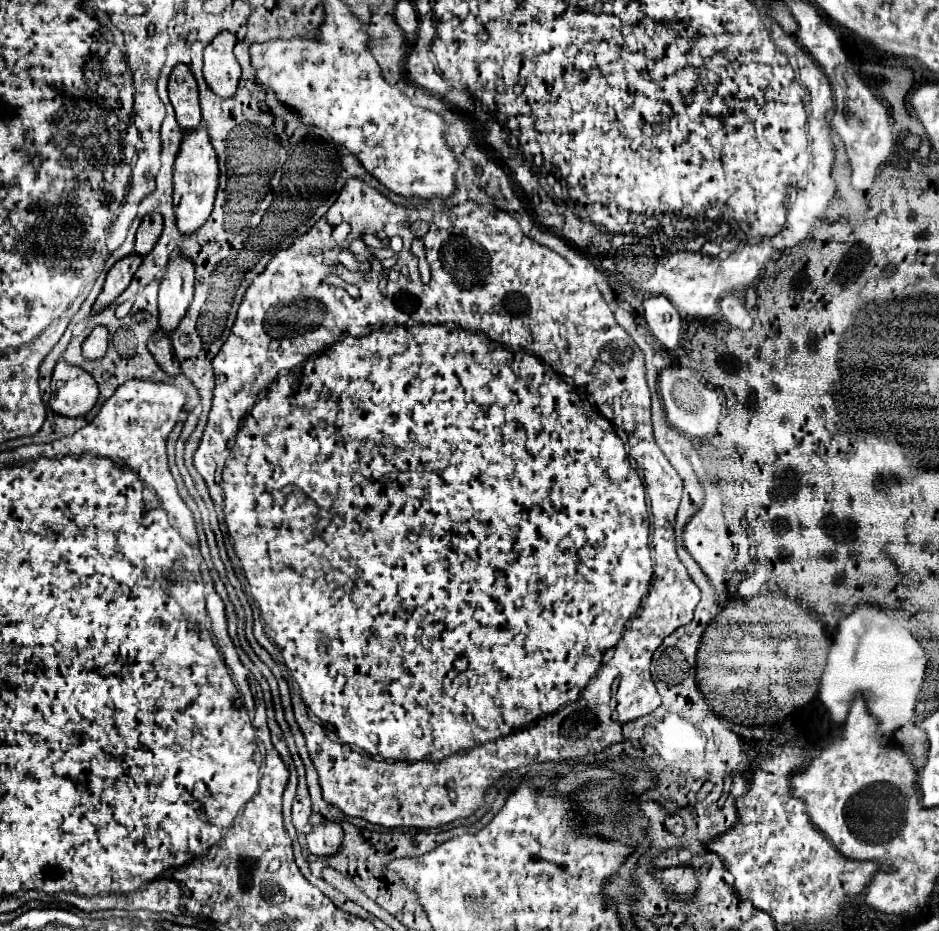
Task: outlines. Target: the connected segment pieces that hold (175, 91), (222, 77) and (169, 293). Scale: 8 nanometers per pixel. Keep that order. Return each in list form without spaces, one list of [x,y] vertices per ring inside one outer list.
[[[178,64],[172,70],[168,82],[168,94],[180,128],[184,132],[188,132],[188,128],[198,128],[202,122],[200,104],[198,104],[198,84],[188,66]]]
[[[220,32],[204,50],[204,80],[222,98],[234,96],[240,80],[240,64],[232,54],[236,36]]]
[[[178,256],[168,264],[160,284],[158,308],[160,308],[160,330],[172,334],[186,314],[194,294],[194,266],[184,256]]]

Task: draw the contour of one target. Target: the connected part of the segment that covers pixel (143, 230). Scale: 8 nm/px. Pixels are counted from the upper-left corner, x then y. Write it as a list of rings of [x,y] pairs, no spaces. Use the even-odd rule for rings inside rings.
[[[156,212],[144,216],[142,218],[142,224],[140,224],[138,232],[136,232],[134,252],[138,256],[146,256],[154,248],[154,244],[158,242],[160,234],[162,234],[162,216],[156,214]]]

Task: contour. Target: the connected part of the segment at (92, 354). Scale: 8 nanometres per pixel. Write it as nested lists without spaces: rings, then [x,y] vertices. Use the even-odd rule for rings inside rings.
[[[96,326],[92,334],[82,344],[82,356],[86,360],[100,360],[108,350],[108,330],[104,326]]]

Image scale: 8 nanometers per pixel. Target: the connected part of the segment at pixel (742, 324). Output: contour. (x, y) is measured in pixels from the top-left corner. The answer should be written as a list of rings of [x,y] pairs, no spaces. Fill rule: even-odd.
[[[734,294],[724,296],[720,302],[720,308],[722,308],[724,320],[728,326],[738,328],[738,330],[750,330],[752,328],[752,316],[738,296],[734,296]]]

